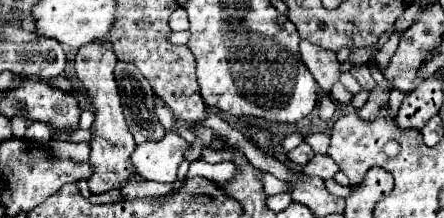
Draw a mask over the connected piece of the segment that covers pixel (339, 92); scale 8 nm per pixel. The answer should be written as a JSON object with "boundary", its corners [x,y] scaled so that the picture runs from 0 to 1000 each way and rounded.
{"boundary":[[[757,376],[752,394],[748,394],[748,413],[743,413],[743,450],[752,459],[752,468],[761,468],[761,477],[788,477],[788,459],[793,459],[793,431],[766,385],[766,376]]]}

